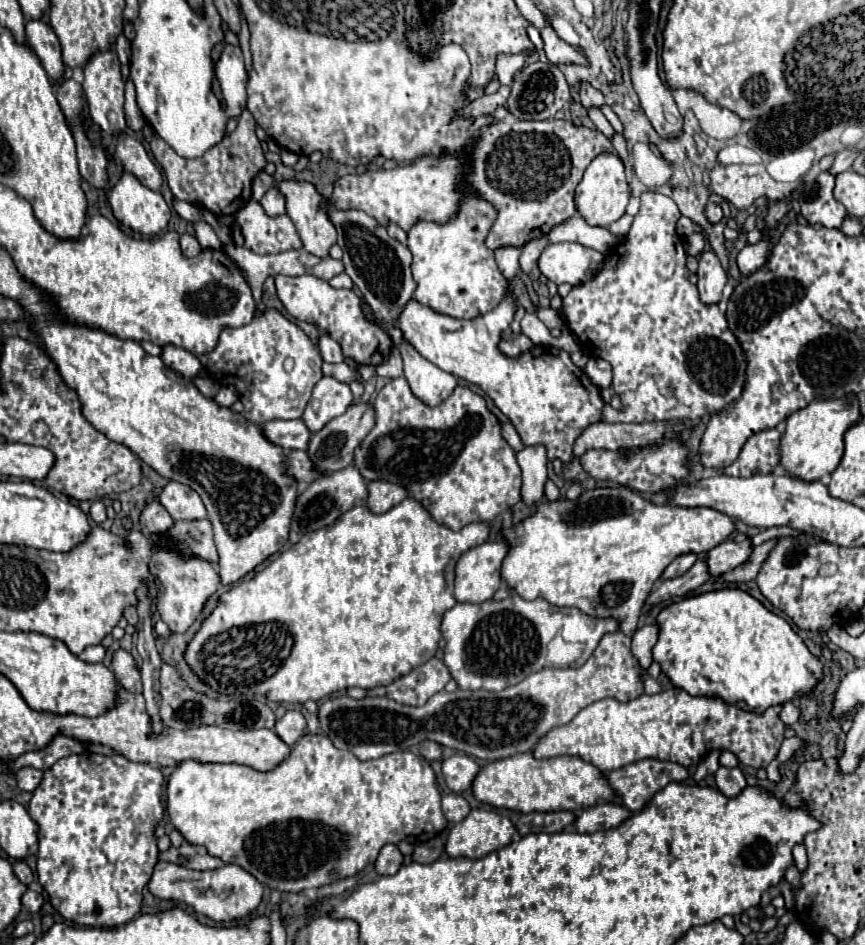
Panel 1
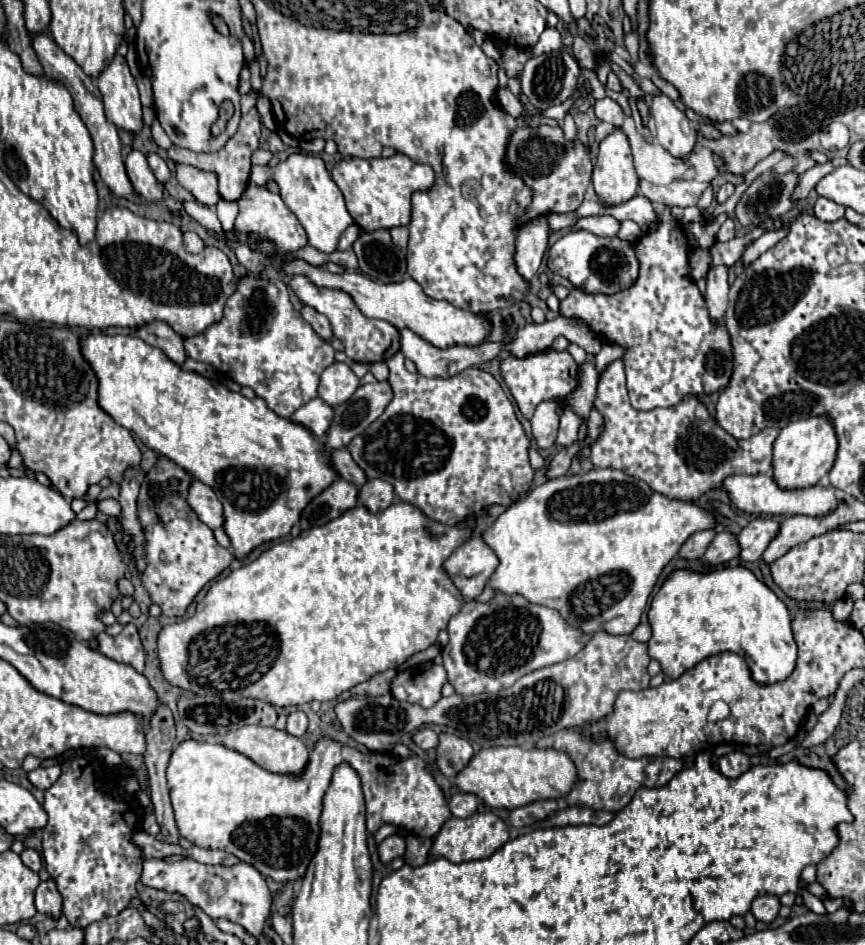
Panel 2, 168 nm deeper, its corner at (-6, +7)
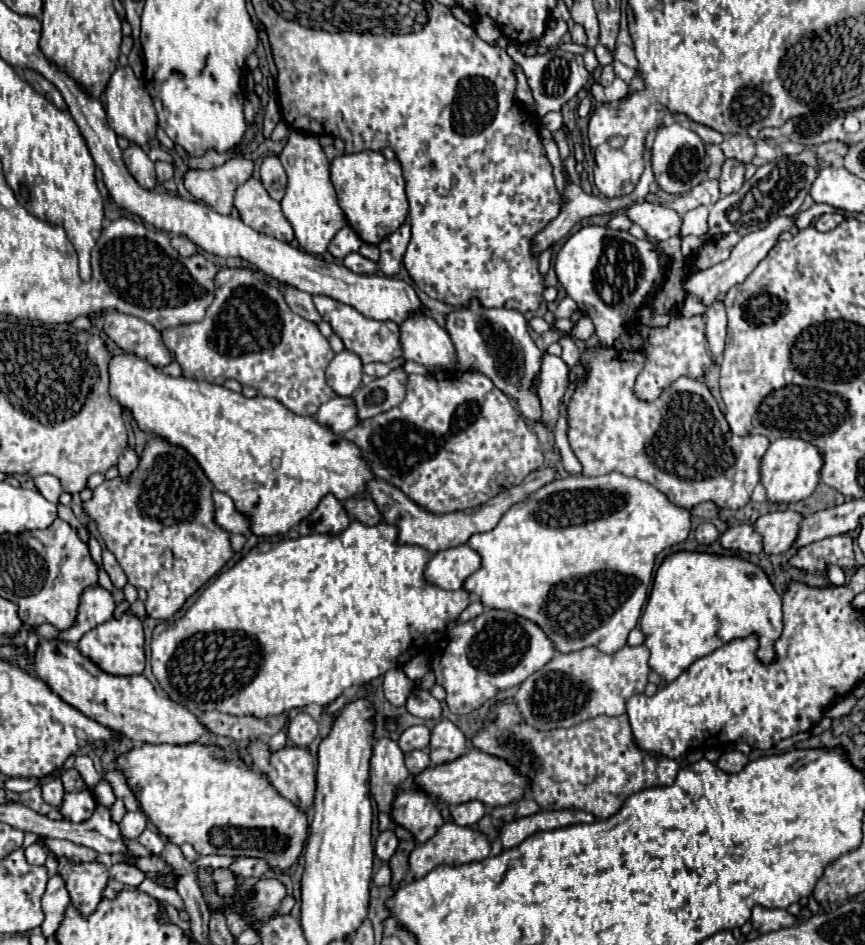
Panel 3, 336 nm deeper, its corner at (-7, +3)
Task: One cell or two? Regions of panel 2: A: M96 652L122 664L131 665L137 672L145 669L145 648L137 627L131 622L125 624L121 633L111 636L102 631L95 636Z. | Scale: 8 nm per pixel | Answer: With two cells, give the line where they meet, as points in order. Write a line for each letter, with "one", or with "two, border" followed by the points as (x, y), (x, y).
A: one

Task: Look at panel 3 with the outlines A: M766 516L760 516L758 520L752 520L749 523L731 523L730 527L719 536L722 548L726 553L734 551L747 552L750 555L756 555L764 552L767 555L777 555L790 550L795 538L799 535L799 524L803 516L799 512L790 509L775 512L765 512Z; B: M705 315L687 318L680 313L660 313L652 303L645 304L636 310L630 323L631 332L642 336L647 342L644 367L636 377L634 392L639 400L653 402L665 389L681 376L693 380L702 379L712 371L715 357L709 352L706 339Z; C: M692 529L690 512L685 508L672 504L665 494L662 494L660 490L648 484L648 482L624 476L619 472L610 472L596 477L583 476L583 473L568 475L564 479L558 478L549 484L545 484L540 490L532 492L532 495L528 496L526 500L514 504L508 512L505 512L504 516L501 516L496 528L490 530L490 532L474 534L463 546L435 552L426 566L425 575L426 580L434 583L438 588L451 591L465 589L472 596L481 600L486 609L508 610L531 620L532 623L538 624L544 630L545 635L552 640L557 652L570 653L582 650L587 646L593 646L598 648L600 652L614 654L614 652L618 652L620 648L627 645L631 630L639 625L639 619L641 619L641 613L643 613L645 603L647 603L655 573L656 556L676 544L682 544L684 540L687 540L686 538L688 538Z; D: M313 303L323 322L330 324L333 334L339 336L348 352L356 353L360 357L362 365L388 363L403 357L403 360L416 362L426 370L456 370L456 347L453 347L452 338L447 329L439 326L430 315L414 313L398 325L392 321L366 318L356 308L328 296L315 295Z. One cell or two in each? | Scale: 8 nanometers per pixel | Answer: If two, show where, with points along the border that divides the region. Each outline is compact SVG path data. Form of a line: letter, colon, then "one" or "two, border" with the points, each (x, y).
A: two, border (752, 521), (754, 530), (761, 538), (761, 548), (763, 551)
B: one
C: two, border (467, 544), (479, 555), (480, 566), (464, 582), (464, 588)
D: two, border (399, 325), (399, 344), (402, 356)

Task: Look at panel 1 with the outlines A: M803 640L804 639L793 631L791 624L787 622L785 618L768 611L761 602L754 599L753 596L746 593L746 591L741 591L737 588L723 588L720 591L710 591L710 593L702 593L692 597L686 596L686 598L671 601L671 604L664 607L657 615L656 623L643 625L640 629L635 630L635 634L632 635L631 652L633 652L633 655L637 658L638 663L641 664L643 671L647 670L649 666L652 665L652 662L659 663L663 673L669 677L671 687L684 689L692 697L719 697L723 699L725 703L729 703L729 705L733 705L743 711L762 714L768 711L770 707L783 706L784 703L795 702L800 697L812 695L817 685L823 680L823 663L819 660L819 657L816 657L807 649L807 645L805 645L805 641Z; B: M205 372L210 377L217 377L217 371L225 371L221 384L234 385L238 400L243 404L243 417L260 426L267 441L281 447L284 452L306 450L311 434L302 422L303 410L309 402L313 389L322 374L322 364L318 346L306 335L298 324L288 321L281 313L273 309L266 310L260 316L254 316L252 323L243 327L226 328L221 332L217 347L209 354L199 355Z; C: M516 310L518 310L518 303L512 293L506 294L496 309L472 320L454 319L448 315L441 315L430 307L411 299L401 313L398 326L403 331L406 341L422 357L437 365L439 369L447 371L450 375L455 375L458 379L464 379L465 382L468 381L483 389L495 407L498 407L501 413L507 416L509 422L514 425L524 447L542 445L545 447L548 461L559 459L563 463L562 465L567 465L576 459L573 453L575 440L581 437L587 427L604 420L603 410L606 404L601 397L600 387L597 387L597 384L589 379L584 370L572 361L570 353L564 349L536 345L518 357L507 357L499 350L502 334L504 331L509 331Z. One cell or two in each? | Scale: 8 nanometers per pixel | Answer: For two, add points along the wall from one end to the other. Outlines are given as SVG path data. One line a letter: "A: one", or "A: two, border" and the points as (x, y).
A: two, border (656, 623), (658, 626), (658, 638), (651, 650), (653, 661)
B: two, border (299, 418), (266, 420), (260, 426)
C: one

